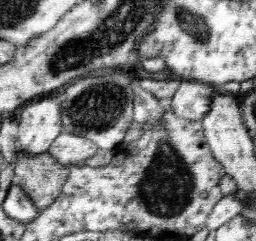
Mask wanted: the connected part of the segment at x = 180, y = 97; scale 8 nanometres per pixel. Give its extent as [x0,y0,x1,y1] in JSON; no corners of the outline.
[168,81,215,121]

